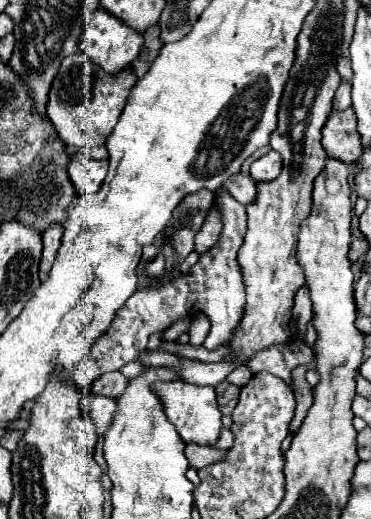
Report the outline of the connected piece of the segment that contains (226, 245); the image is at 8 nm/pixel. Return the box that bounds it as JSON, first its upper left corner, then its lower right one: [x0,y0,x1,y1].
[73,188,247,394]

